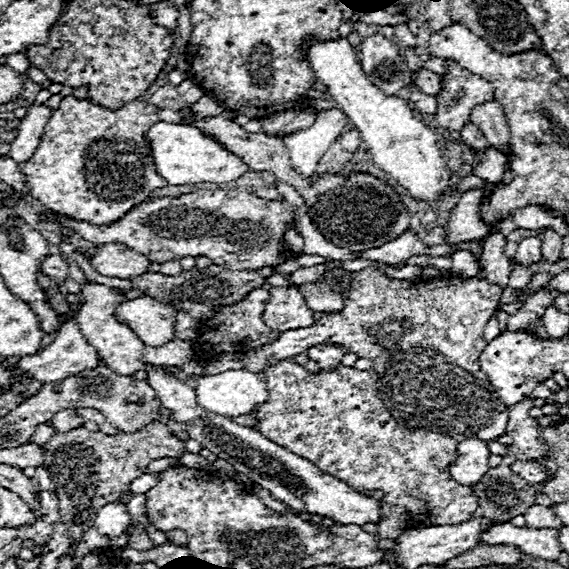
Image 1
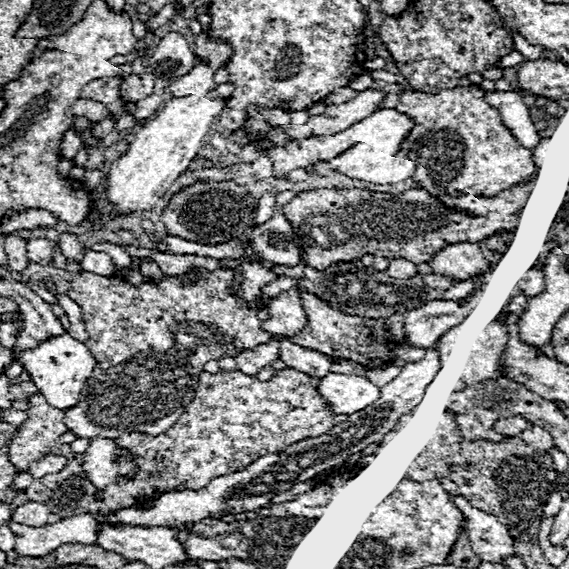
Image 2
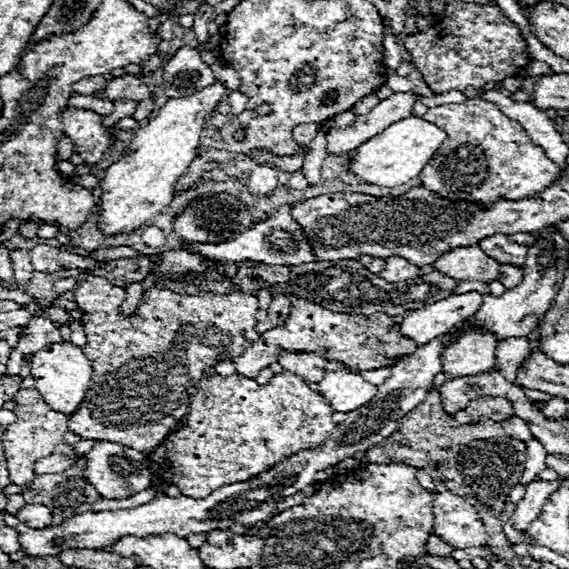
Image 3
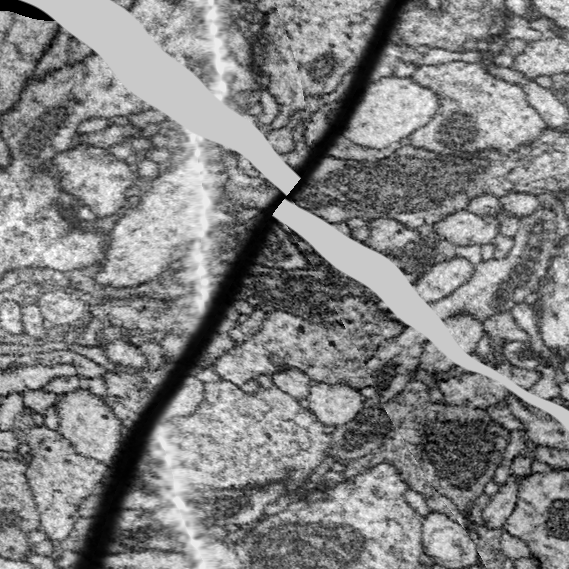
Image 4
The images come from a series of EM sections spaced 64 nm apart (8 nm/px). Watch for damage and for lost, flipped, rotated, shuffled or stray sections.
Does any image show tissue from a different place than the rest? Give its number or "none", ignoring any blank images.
none

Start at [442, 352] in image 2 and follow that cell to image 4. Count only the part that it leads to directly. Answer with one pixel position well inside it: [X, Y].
[459, 334]

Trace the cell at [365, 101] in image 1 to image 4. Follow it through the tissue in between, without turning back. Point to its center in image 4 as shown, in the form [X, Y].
[159, 230]

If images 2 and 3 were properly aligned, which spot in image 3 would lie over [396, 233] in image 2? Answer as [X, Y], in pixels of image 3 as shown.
[396, 235]

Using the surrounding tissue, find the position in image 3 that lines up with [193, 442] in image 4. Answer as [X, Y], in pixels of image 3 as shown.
[217, 441]

